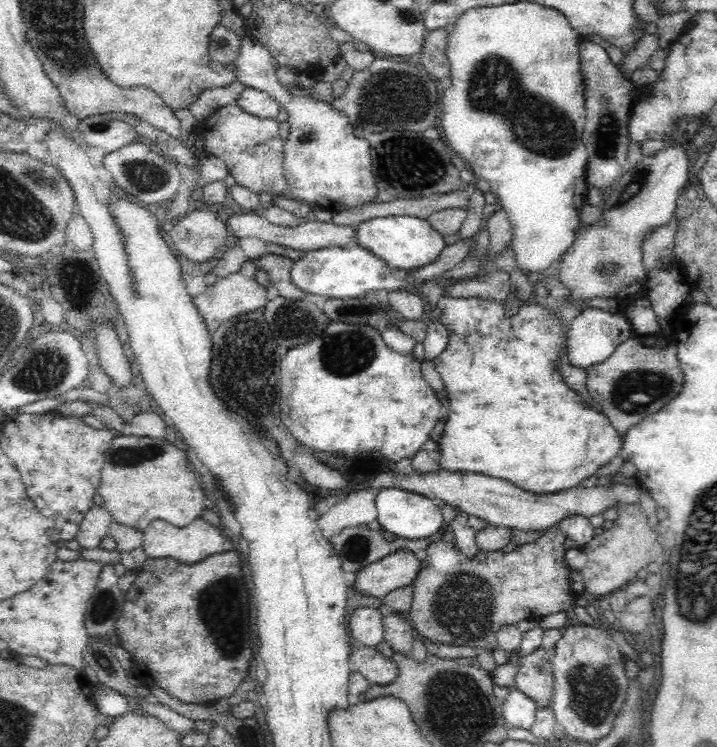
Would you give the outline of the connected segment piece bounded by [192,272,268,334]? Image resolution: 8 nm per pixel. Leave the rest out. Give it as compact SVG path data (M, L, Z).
M235 272L217 279L204 292L192 297L192 300L204 319L206 329L212 334L233 316L264 307L268 297L266 289L258 285L254 278Z

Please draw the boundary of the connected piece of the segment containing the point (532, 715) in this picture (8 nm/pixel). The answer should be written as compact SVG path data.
M518 690L510 691L502 703L503 719L507 728L530 730L537 717L535 700Z

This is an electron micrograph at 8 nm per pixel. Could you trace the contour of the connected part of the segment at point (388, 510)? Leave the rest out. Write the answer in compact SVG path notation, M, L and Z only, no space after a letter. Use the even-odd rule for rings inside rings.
M383 488L376 492L377 520L384 530L402 538L426 538L438 531L442 526L440 503L420 493L410 492L401 488Z

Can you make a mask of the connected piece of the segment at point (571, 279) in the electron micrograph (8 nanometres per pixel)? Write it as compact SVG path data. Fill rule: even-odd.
M670 146L654 156L644 157L642 164L636 165L616 179L604 194L601 206L603 221L599 225L588 226L580 230L576 242L564 253L564 260L560 264L560 280L572 292L574 298L628 298L639 296L645 290L647 280L646 270L642 267L642 238L649 234L656 226L666 226L672 219L676 209L678 197L687 186L688 158L682 146ZM606 264L612 264L620 270L606 272L602 270Z

